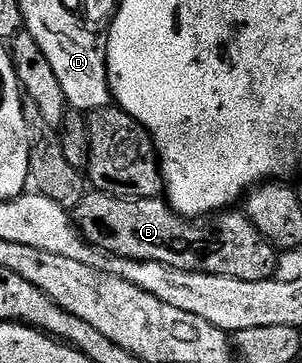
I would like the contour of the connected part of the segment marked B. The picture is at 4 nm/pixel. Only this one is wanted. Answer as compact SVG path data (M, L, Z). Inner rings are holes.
M87 191L81 199L78 206L73 209L73 220L81 230L82 237L87 240L94 248L103 250L104 253L112 257L124 257L125 259L133 259L134 261L152 261L153 263L165 263L174 269L180 269L186 273L212 273L213 275L221 275L222 277L232 277L233 279L241 279L249 283L257 283L258 281L270 281L275 276L275 266L277 258L277 250L265 239L265 235L261 235L261 231L257 231L257 227L253 225L251 220L247 218L246 212L231 213L235 211L220 211L210 214L207 217L182 217L180 213L176 213L166 200L159 197L115 197L111 193L101 193L98 191Z

